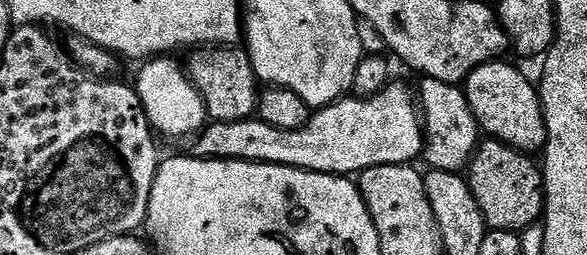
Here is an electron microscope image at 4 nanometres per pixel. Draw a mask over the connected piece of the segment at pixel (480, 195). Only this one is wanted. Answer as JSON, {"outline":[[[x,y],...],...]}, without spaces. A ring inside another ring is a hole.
{"outline":[[[495,140],[483,141],[470,159],[468,181],[490,230],[521,232],[543,217],[546,209],[544,174],[539,163],[537,166],[533,160],[529,153]]]}

